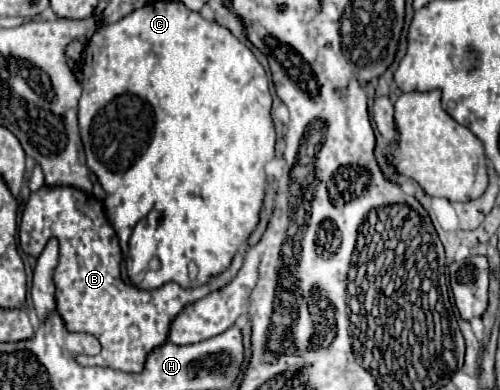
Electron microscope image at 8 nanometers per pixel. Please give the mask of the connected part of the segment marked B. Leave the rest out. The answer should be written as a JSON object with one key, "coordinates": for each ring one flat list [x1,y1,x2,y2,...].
{"coordinates":[[43,186,39,192,33,192,29,202,25,204,23,218,18,226,18,236,19,245,23,248,23,252,31,252,31,254,43,252,49,238,56,238,60,243,58,264,53,272,53,282,57,288,57,294,55,294,57,312,61,314,69,332,87,332,87,334,93,334,101,342,101,352,97,356,77,354,75,360,81,366,105,366,105,368,115,368,115,370,131,372,131,374,143,372,147,354,167,342,173,318,187,304,195,304,197,300,209,296,211,292,225,288,237,276,237,272,243,264,243,252,237,252,231,266,223,274,219,274,215,280,211,280,211,284,205,284,203,288,183,290,177,284,165,284,163,288,151,290,151,292,137,290,135,286,125,284,121,280,121,258,123,256,121,256,119,242,115,238,115,232,113,232,111,224,107,222,101,200,95,200,93,194,85,194,85,192,71,188,71,186,61,186,61,188,59,186,57,188]]}

